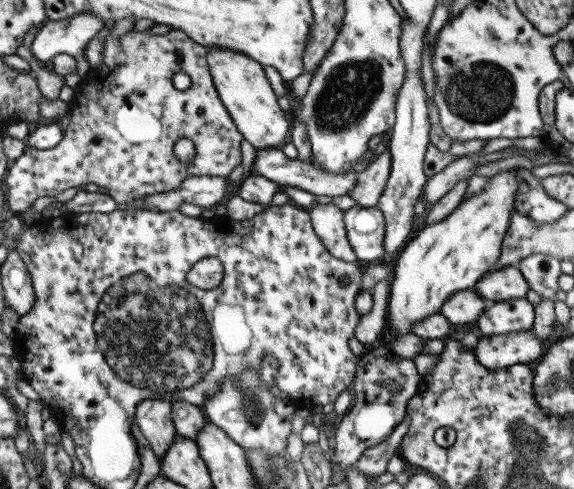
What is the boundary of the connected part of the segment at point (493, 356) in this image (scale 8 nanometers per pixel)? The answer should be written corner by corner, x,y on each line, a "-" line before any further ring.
530,330
511,332
507,335
482,336
473,349
476,360
488,370
504,368
511,364
528,363
544,353
547,343
543,343
535,332

